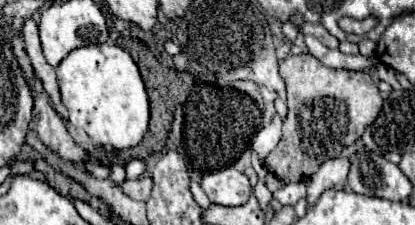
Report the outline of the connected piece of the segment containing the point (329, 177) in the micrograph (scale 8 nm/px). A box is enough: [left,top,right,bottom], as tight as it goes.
[306,158,350,206]

